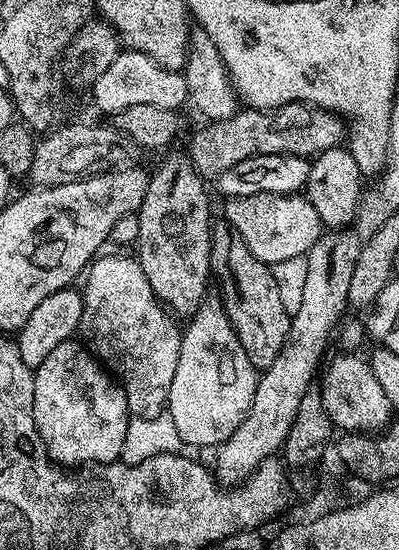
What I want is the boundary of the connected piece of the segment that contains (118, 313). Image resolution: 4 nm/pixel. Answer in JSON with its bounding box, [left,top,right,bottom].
[78,256,183,416]

